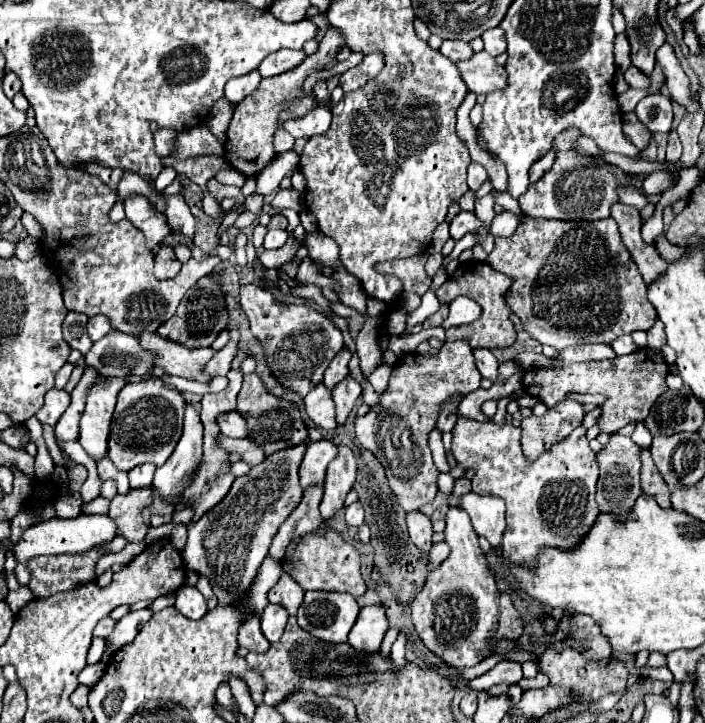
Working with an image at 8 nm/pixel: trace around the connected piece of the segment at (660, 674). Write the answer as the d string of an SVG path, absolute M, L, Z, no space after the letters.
M644 666L644 668L640 668L640 674L648 674L650 678L654 678L654 680L662 680L662 682L672 682L672 680L674 680L672 672L670 672L666 666L656 668L656 670L650 670L648 666Z

